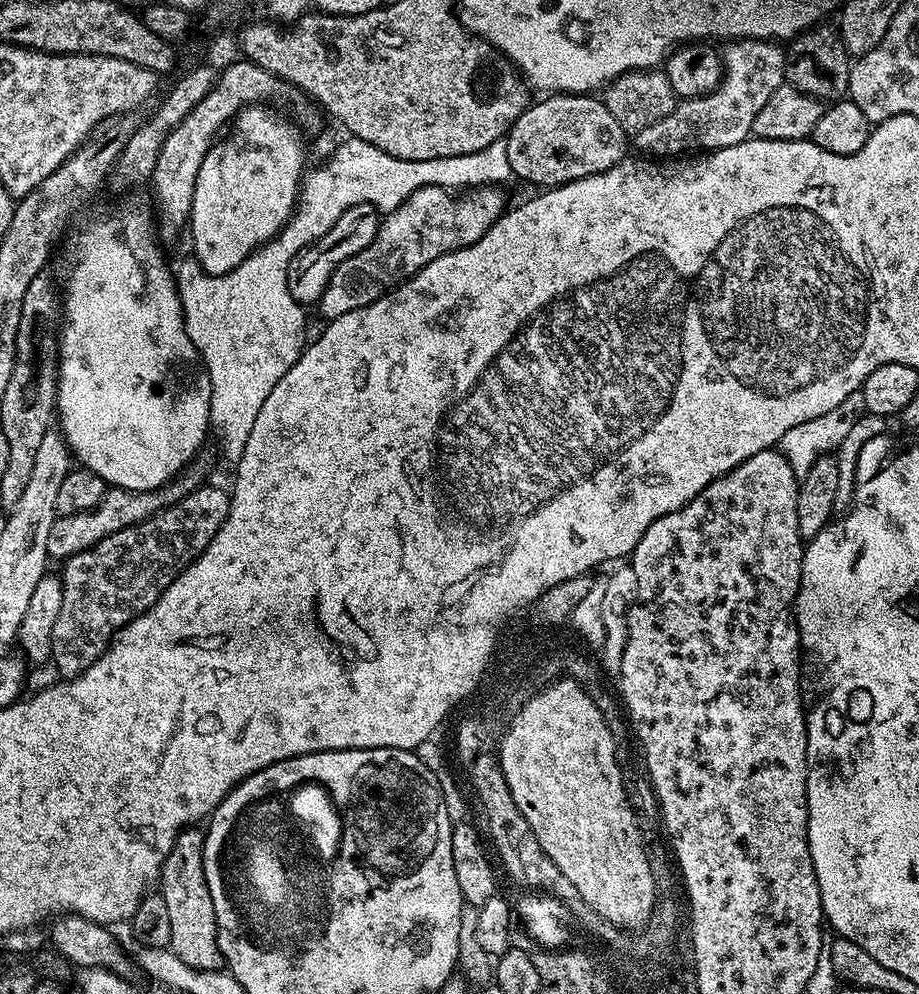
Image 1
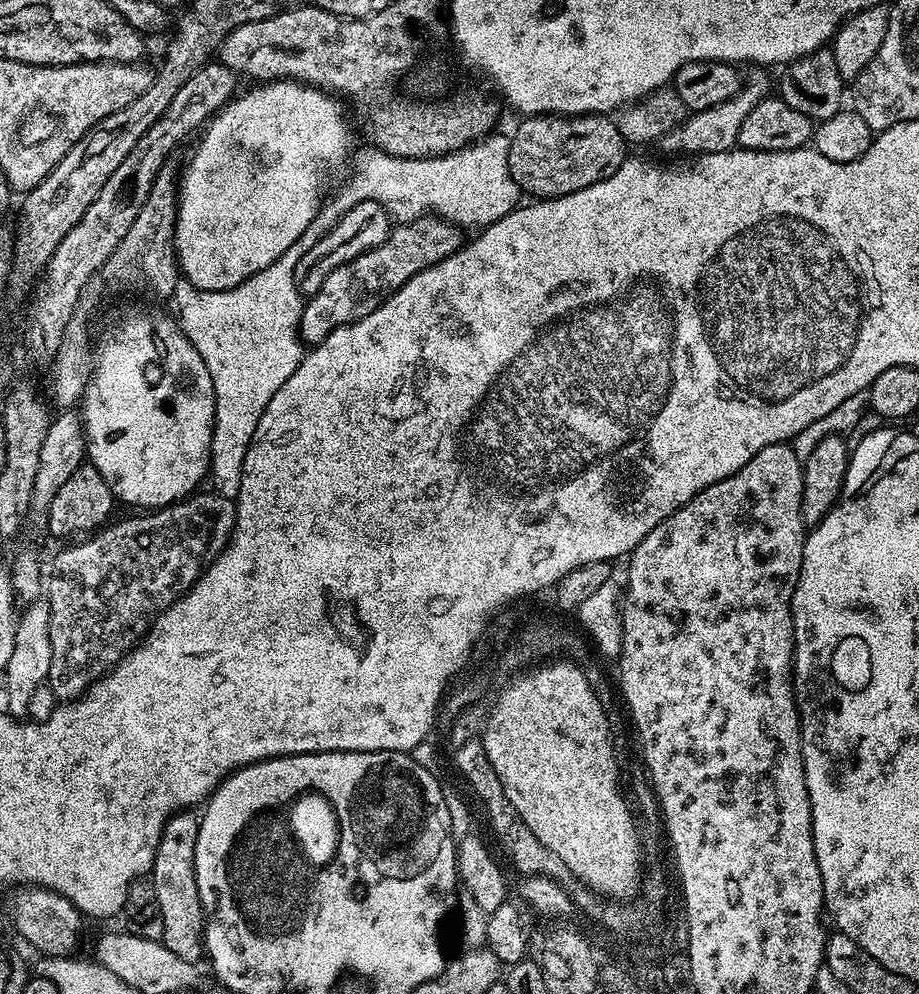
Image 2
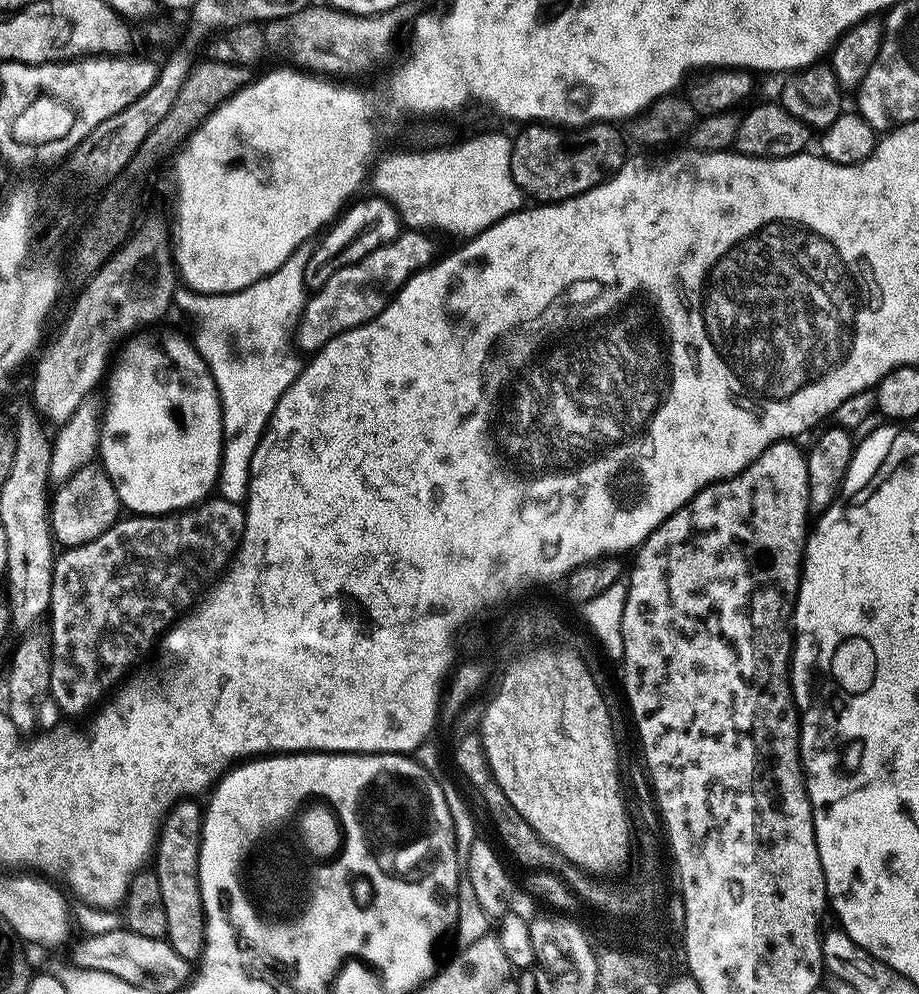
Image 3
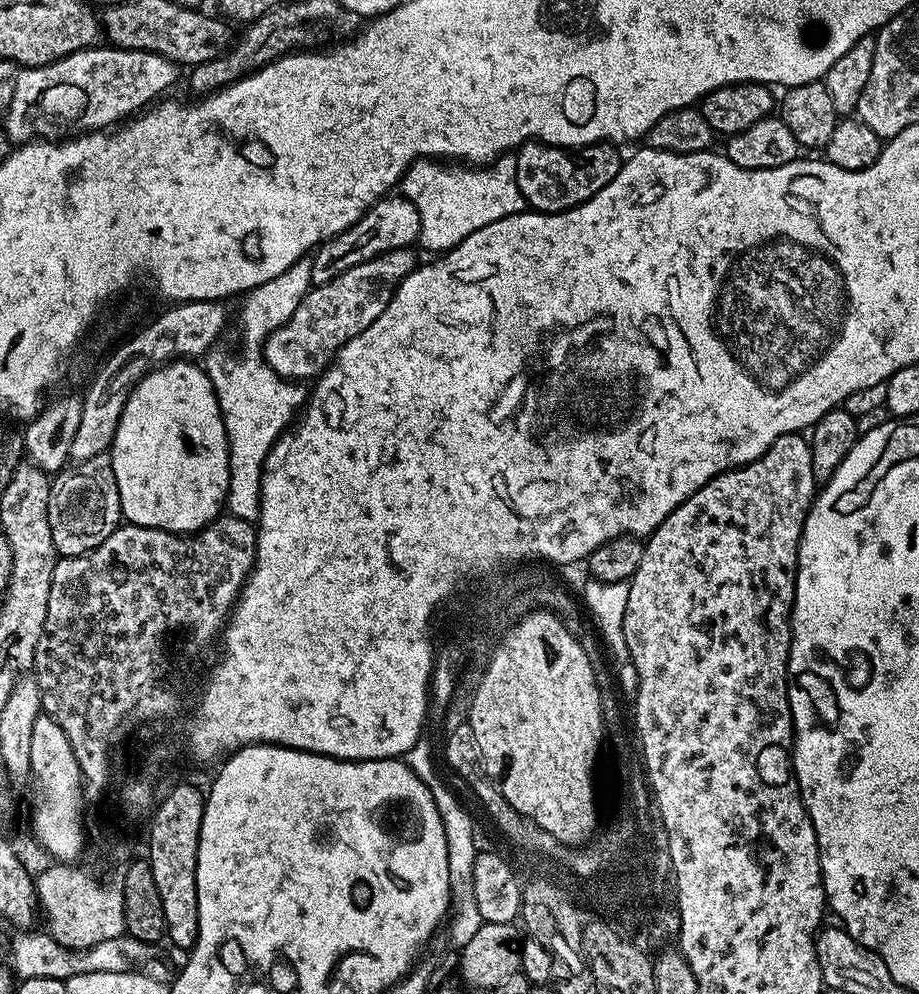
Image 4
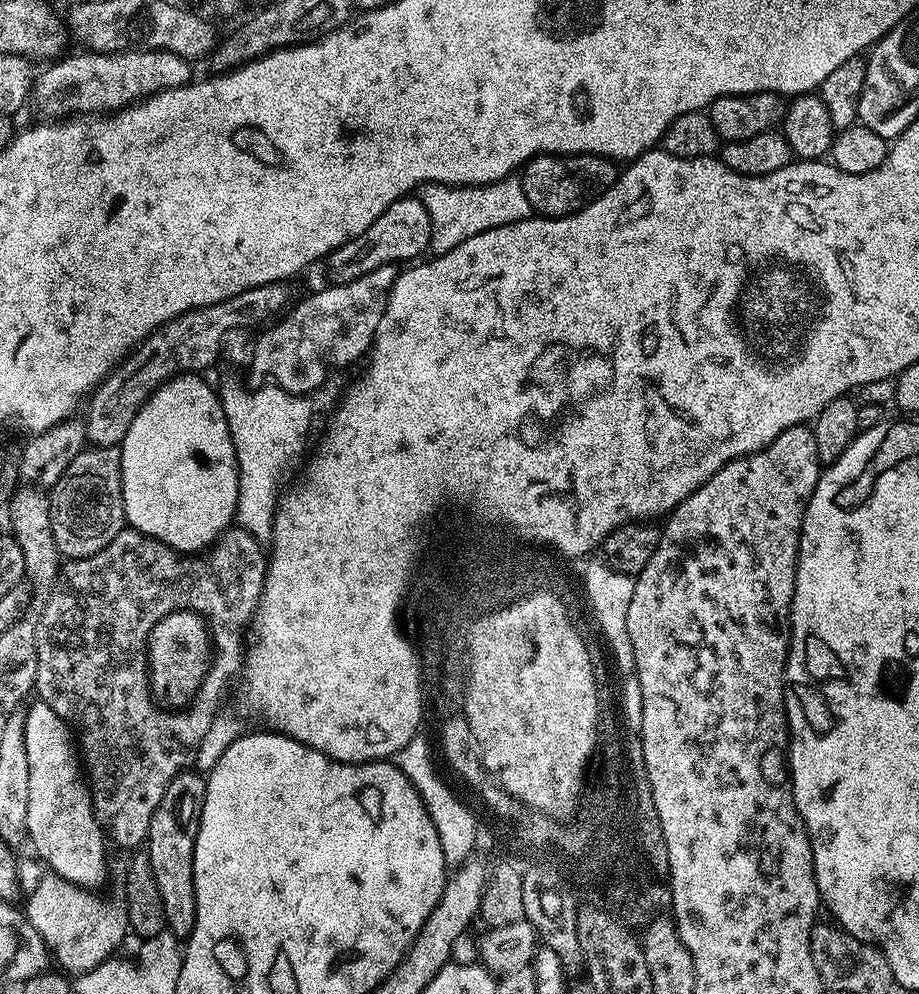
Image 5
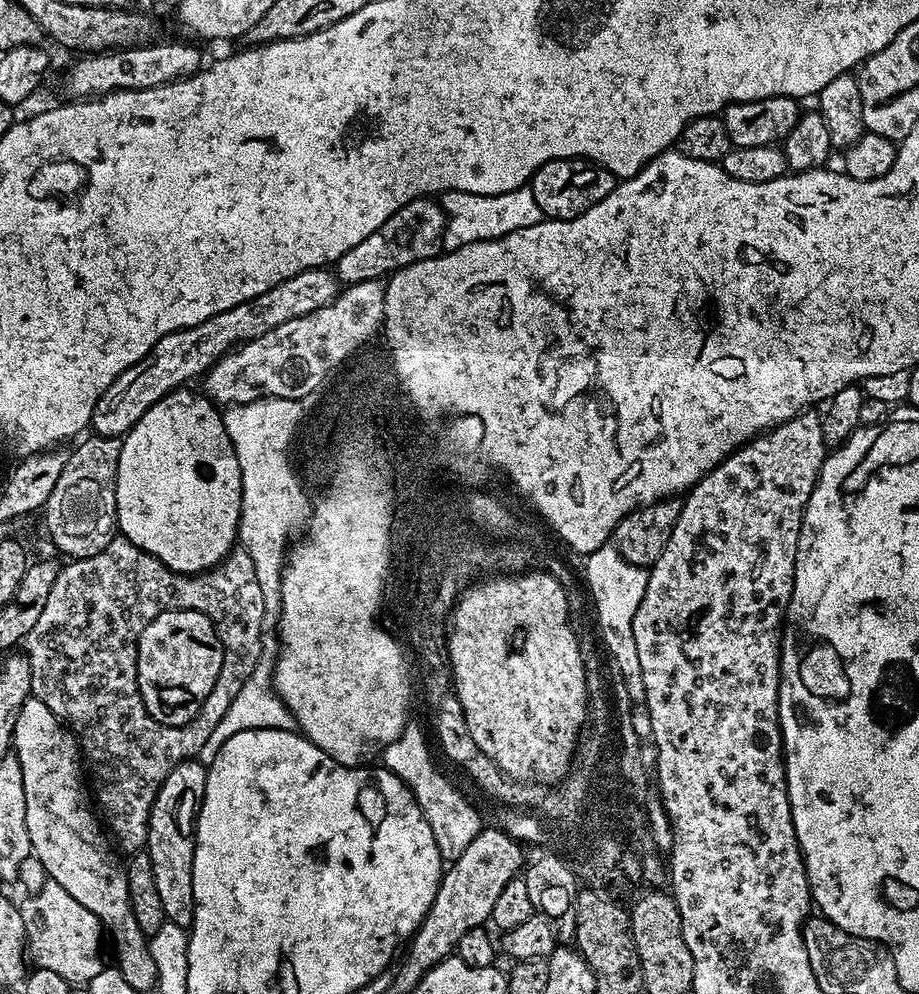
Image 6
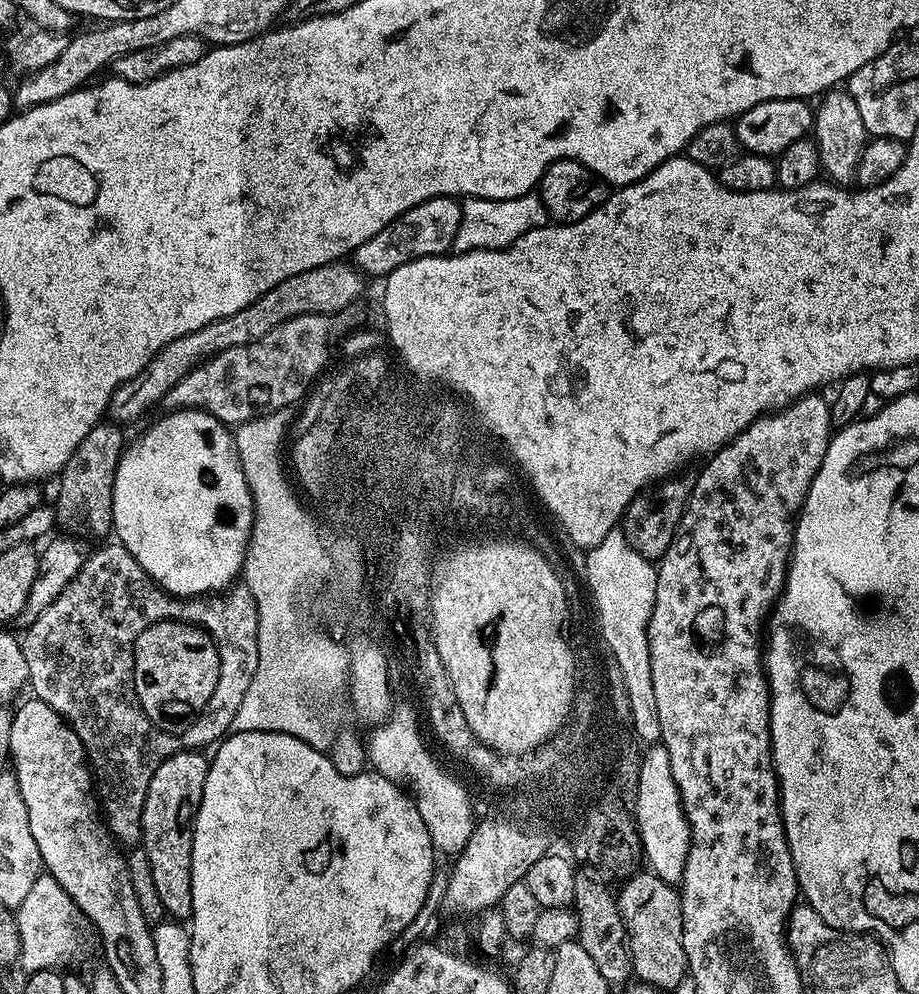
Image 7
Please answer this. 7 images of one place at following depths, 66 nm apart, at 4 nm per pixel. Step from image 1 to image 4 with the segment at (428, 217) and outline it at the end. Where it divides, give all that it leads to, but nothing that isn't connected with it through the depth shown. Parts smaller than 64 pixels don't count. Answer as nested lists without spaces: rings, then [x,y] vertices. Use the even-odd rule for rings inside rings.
[[[412,248],[383,252],[381,256],[363,260],[358,266],[350,266],[350,270],[338,274],[338,278],[330,282],[309,288],[302,302],[298,302],[294,314],[268,336],[262,349],[265,364],[289,382],[311,381],[319,376],[342,346],[358,338],[384,315],[396,287],[418,267],[414,253]]]

